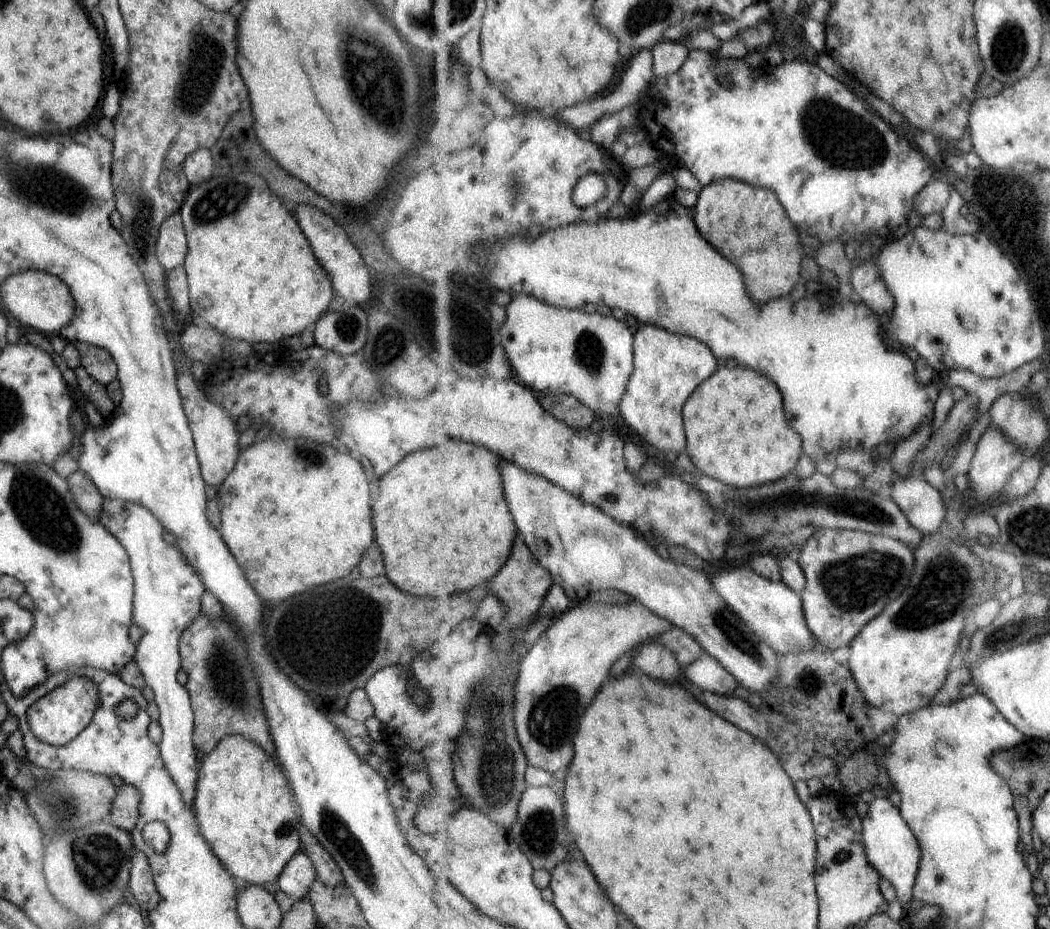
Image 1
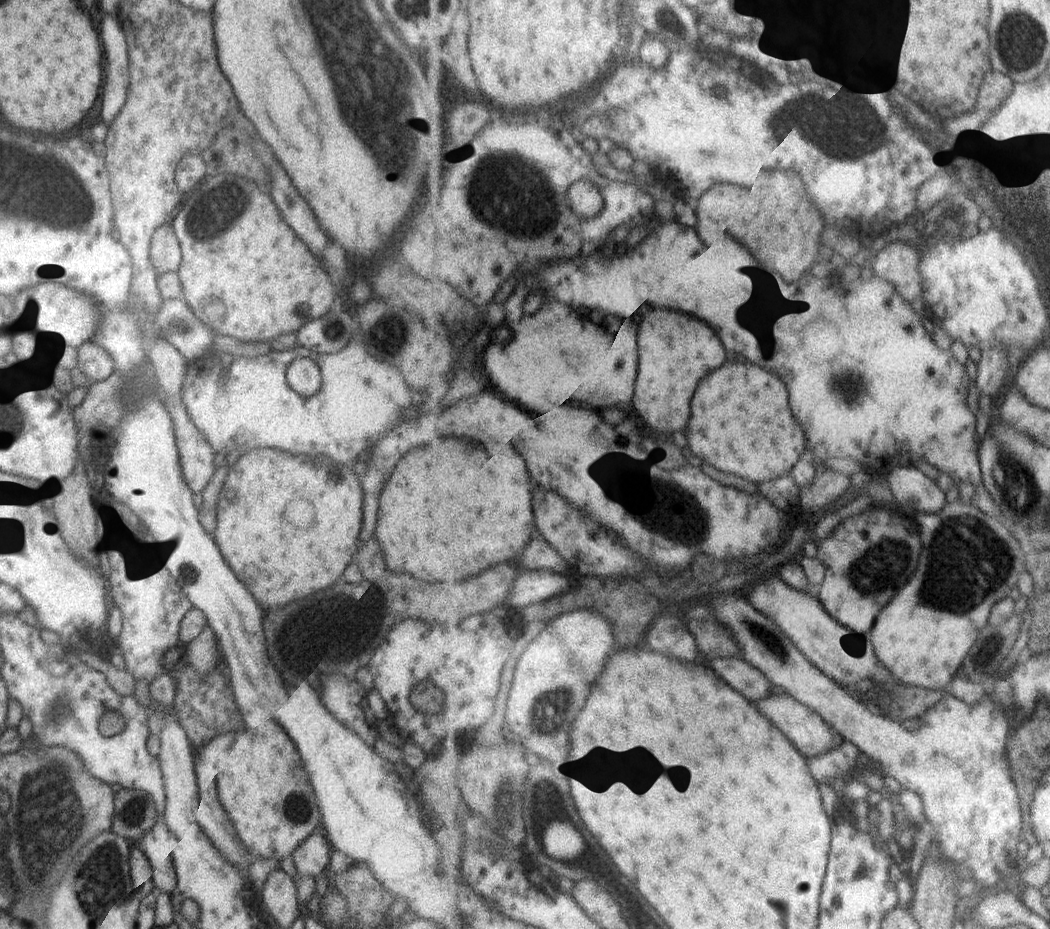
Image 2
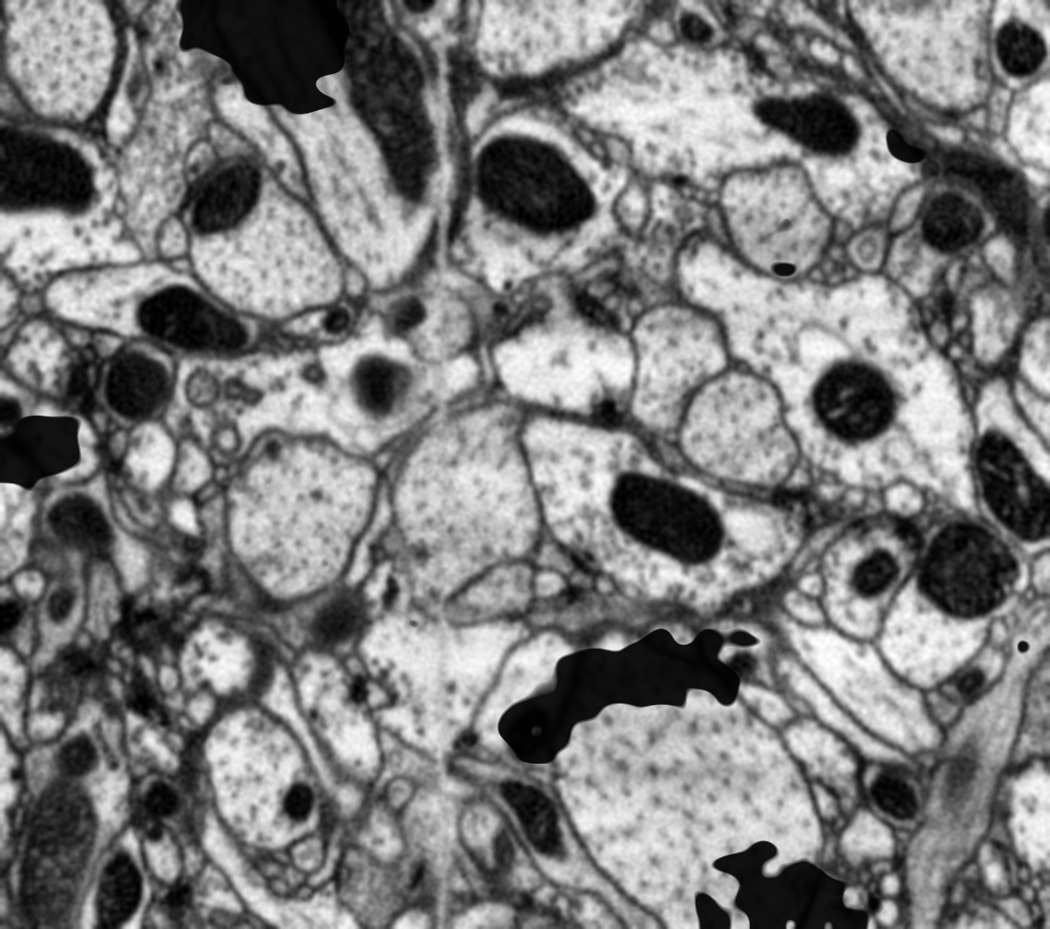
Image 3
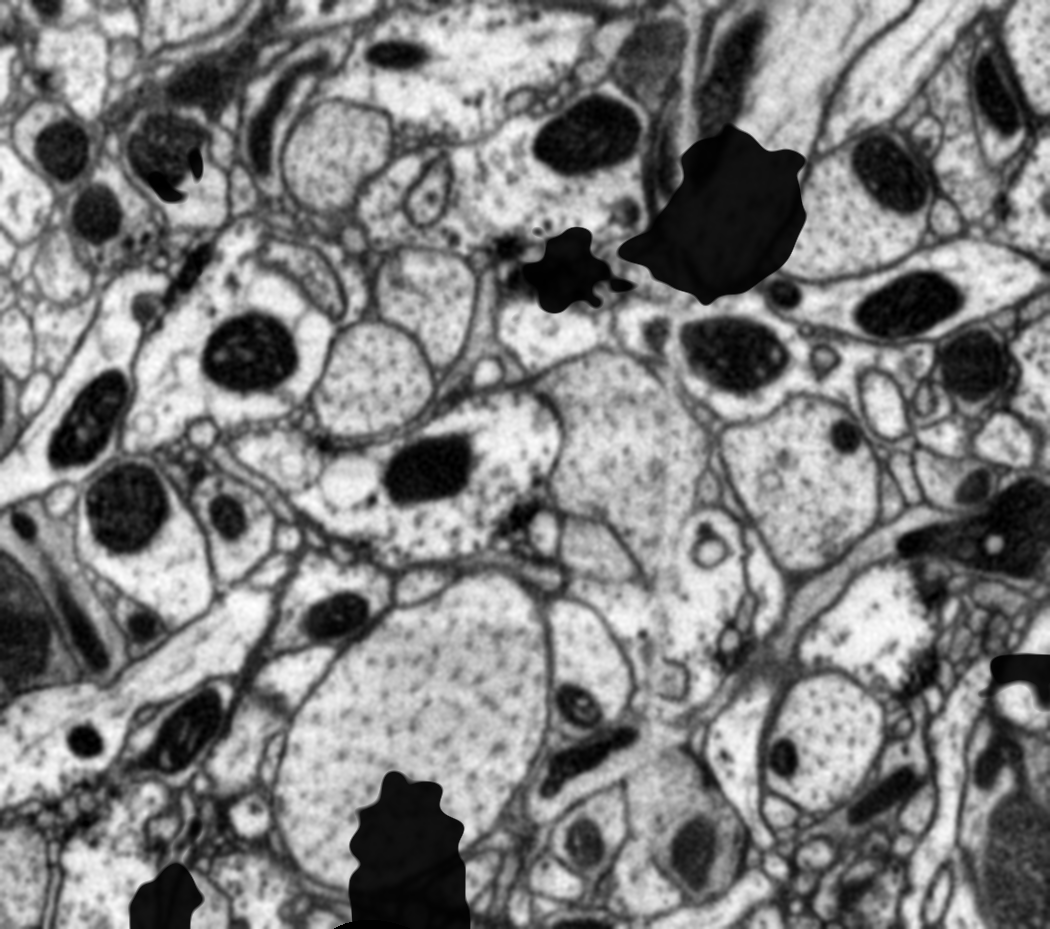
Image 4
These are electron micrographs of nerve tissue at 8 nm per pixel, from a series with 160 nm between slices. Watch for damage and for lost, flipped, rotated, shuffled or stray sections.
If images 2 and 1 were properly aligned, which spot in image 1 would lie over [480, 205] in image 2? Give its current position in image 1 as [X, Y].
[488, 196]

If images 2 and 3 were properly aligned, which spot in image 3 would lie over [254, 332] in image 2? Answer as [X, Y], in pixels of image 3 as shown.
[262, 323]

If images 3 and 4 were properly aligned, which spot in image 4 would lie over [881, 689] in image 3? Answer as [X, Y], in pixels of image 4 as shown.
[217, 630]

